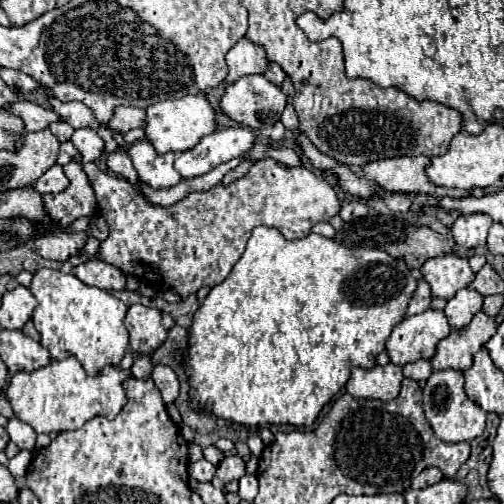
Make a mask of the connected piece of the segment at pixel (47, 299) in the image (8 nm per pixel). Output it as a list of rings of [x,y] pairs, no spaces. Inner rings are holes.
[[[49,268],[33,274],[29,290],[39,302],[33,312],[33,324],[53,360],[75,356],[89,376],[99,376],[105,366],[121,362],[129,350],[129,334],[123,324],[127,306],[121,300],[105,290],[83,284],[69,272]]]

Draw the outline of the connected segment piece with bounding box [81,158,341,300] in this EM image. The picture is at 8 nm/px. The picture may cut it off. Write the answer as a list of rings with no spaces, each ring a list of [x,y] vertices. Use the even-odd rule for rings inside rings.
[[[273,158],[257,160],[247,176],[229,186],[217,184],[209,192],[193,192],[165,208],[149,204],[125,178],[109,176],[93,162],[81,162],[81,166],[93,184],[99,214],[103,216],[105,208],[109,224],[109,238],[101,242],[99,260],[139,280],[143,262],[143,278],[161,280],[167,288],[177,290],[183,300],[201,286],[213,288],[229,276],[255,226],[275,226],[287,240],[295,240],[305,238],[311,226],[333,218],[341,210],[335,188],[325,178],[303,166],[289,168]]]

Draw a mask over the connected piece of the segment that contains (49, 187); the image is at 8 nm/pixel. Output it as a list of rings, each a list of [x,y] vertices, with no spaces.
[[[61,164],[51,166],[51,168],[33,184],[33,188],[35,188],[39,194],[49,194],[49,192],[57,194],[57,192],[65,190],[67,186],[69,186],[69,178],[65,176]]]

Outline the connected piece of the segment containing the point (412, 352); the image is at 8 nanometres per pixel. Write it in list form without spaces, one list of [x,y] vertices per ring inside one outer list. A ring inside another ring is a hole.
[[[429,308],[421,314],[405,316],[405,320],[393,328],[387,340],[387,354],[391,362],[399,366],[431,360],[437,352],[439,340],[449,334],[451,326],[445,312]]]

